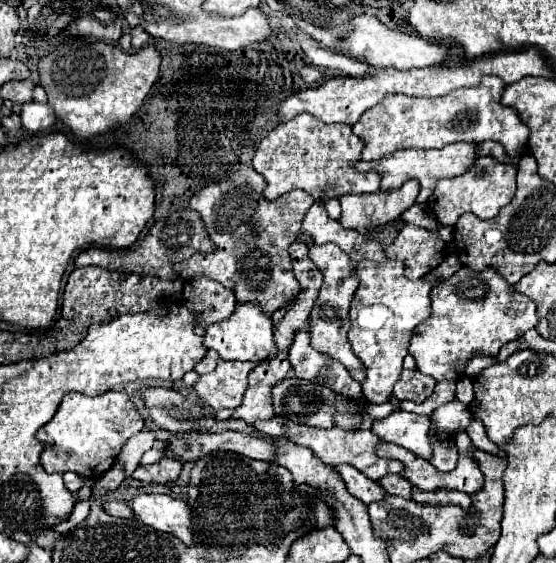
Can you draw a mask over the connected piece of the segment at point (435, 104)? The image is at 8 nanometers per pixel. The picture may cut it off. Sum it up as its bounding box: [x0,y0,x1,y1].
[353,77,529,161]

